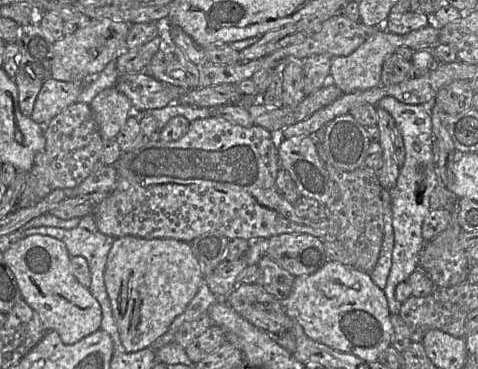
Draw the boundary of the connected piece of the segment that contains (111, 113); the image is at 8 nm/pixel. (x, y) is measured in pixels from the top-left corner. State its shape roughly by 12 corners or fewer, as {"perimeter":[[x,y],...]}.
{"perimeter":[[115,87],[90,107],[104,141],[116,139],[134,111]]}

